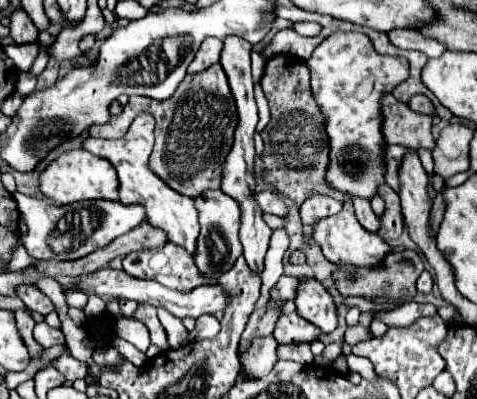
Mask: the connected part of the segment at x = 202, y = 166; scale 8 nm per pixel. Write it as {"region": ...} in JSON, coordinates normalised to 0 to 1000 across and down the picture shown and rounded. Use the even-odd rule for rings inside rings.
{"region":[[[447,160],[447,165],[438,165],[438,175],[426,175],[421,185],[405,185],[405,190],[392,185],[384,195],[384,206],[375,211],[371,231],[350,251],[333,256],[321,246],[304,246],[304,241],[275,241],[249,291],[233,291],[233,301],[220,316],[191,316],[187,341],[195,341],[195,346],[258,346],[262,331],[270,326],[279,296],[287,291],[287,281],[300,281],[300,276],[312,276],[329,296],[325,371],[312,396],[312,421],[333,446],[342,446],[363,476],[371,476],[375,486],[400,491],[400,496],[417,491],[434,471],[459,471],[463,466],[463,426],[468,426],[472,396],[488,366],[488,336],[497,326],[497,266],[488,256],[488,236],[480,226],[480,201],[472,195],[463,160]]]}

